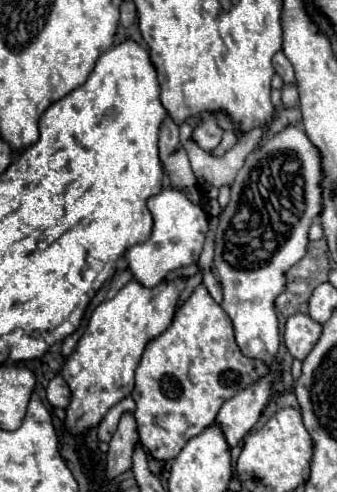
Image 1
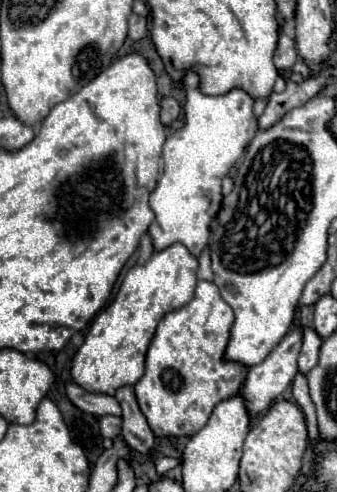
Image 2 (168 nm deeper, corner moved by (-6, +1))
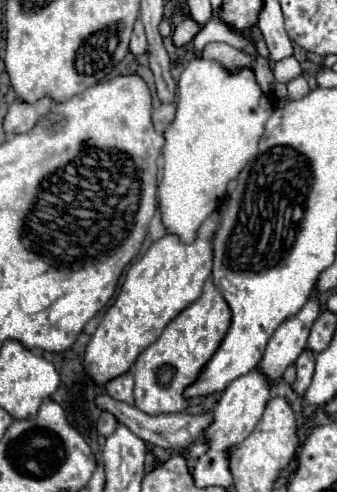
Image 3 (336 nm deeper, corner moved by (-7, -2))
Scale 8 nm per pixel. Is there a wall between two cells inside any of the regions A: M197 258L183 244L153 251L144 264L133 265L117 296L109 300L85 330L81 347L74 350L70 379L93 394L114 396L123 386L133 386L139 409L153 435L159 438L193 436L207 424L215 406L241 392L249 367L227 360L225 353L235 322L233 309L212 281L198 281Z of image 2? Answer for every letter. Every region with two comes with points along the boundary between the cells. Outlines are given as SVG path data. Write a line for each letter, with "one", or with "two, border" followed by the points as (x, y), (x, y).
A: two, border (198, 281), (192, 298), (169, 311), (156, 325), (146, 350), (143, 373), (134, 386)

